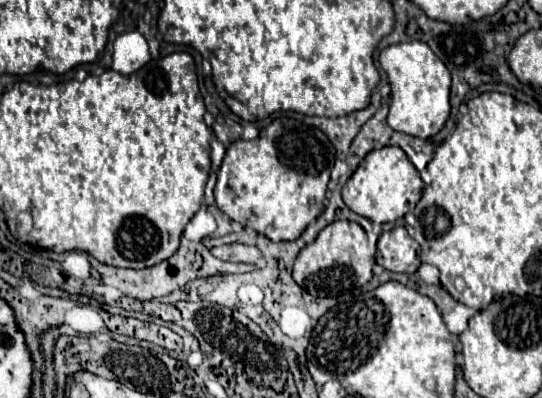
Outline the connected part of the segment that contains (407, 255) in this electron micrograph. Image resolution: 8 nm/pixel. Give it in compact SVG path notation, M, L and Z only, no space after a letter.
M396 226L378 238L376 264L390 272L414 274L418 270L418 244L408 236L404 226Z

